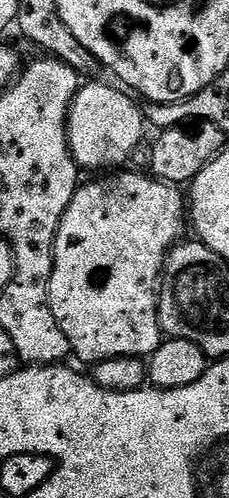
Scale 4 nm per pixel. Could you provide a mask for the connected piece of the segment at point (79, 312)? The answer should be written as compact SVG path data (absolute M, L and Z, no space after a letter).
M112 172L107 176L109 178L100 178L97 182L85 181L83 185L77 189L74 200L70 200L70 208L66 208L66 212L62 216L60 221L60 227L56 233L56 247L54 248L54 268L52 269L52 275L50 276L50 308L54 312L54 320L58 324L58 328L62 328L62 332L66 332L66 340L70 340L70 348L72 349L72 354L75 357L80 357L82 361L88 362L87 364L95 364L101 362L102 360L110 360L111 358L117 358L118 356L126 356L127 358L144 358L145 356L150 356L153 352L160 347L162 341L162 331L160 328L160 308L158 305L158 283L161 281L164 272L164 261L168 259L168 253L171 252L173 246L177 245L181 241L184 226L186 230L186 198L180 195L182 192L179 185L172 185L169 182L161 181L159 178L149 176L147 173L144 174L118 174L122 172Z

